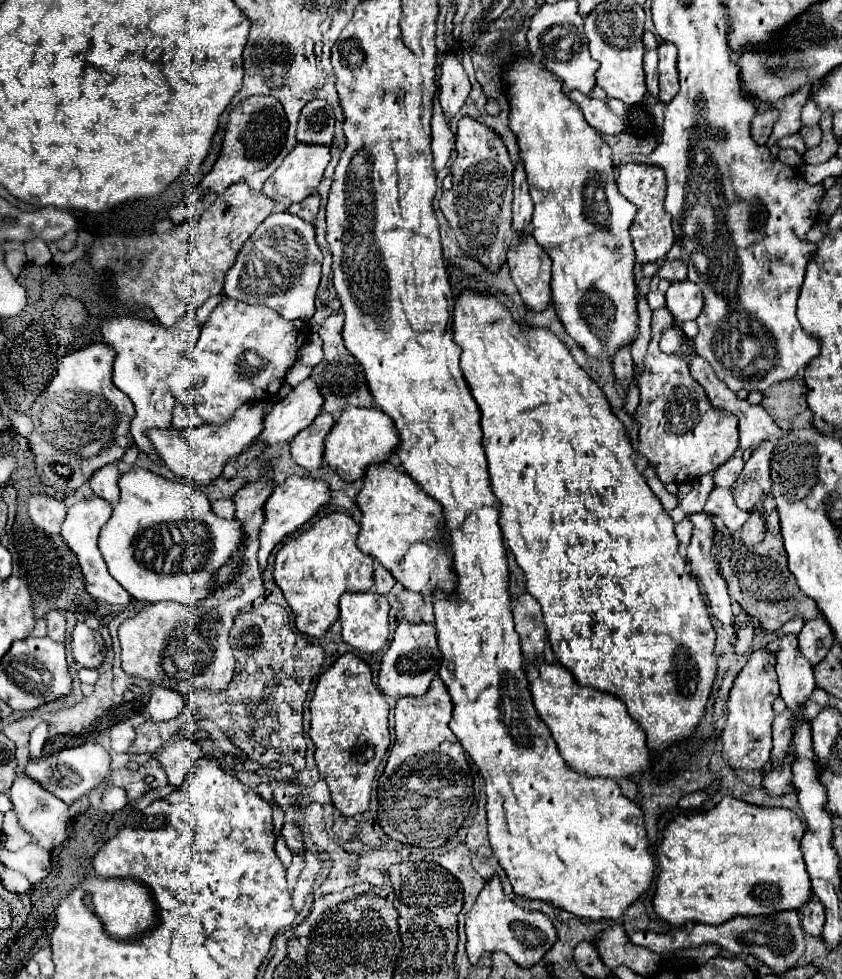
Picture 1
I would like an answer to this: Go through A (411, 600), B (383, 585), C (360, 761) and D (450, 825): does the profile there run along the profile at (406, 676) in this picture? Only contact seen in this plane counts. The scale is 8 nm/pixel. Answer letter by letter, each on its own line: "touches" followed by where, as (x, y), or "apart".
A: touches (411, 621)
B: apart
C: touches (381, 690)
D: touches (422, 695)

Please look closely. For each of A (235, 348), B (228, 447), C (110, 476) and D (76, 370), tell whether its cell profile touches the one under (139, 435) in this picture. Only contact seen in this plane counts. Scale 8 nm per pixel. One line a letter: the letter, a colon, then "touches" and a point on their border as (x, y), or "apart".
A: touches (195, 342)
B: touches (153, 444)
C: apart
D: touches (120, 389)

